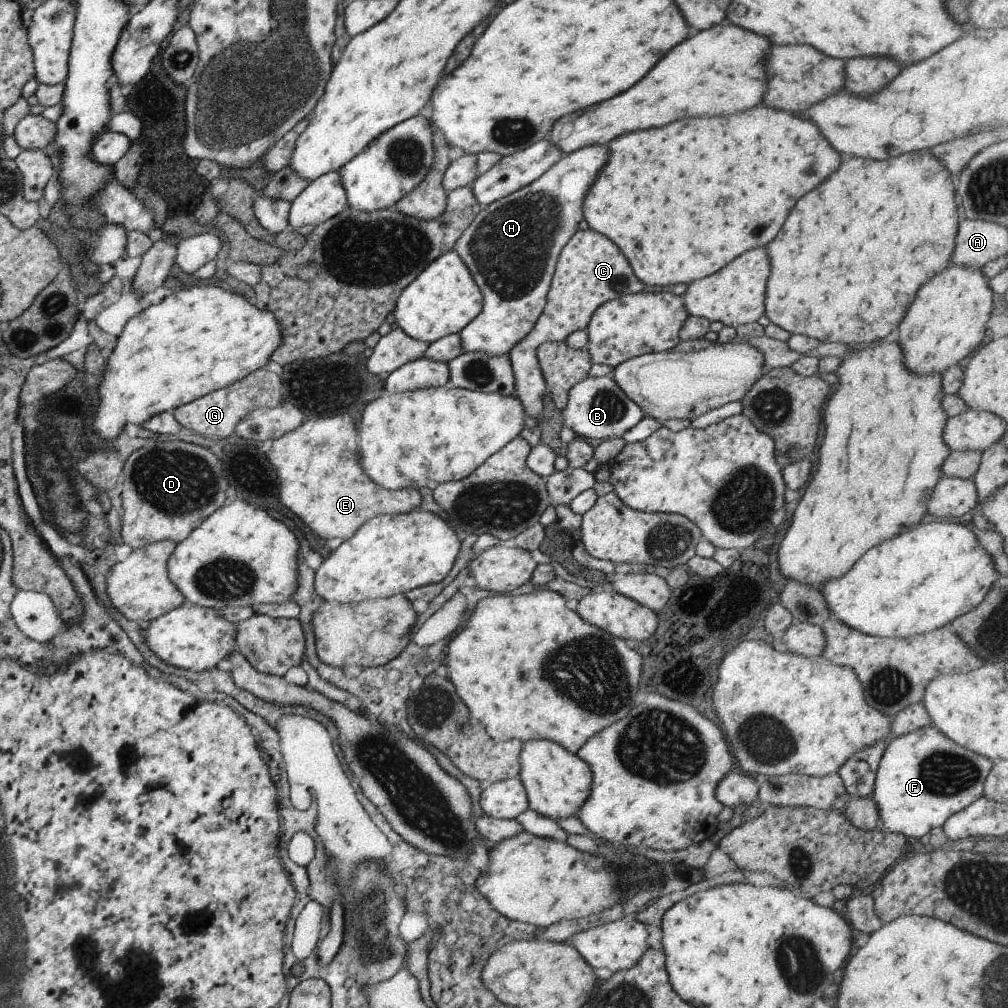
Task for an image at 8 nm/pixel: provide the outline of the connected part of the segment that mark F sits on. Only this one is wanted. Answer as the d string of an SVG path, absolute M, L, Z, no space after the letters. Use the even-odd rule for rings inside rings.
M931 726L890 738L877 762L873 792L870 795L877 806L881 829L902 837L918 838L933 828L941 827L951 814L959 812L961 808L969 806L973 800L982 796L983 782L991 766L992 763L987 758L969 752L963 746L957 746L945 734Z

